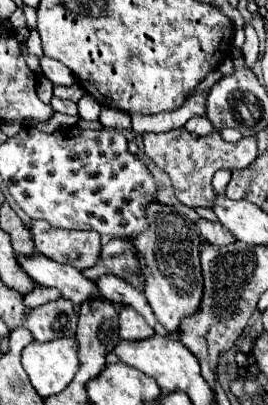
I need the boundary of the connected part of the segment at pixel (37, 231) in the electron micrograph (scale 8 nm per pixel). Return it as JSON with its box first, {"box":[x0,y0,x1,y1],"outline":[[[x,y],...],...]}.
{"box":[31,220,101,270],"outline":[[[31,220],[31,238],[35,244],[35,250],[55,262],[63,262],[63,264],[71,264],[77,270],[85,270],[91,268],[99,254],[101,254],[101,240],[99,234],[93,230],[61,230],[61,228],[53,228],[49,226],[45,220]]]}

